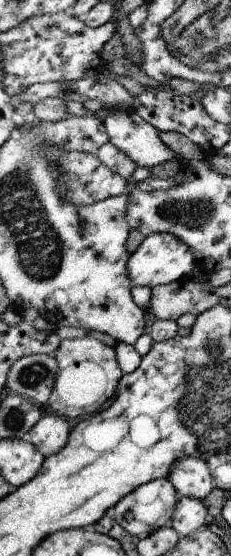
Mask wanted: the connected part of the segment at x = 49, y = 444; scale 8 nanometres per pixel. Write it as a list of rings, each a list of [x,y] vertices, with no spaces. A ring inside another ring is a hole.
[[[49,412],[31,428],[28,434],[22,435],[21,438],[35,444],[44,456],[52,456],[66,446],[70,434],[68,421],[60,418],[60,415]]]

